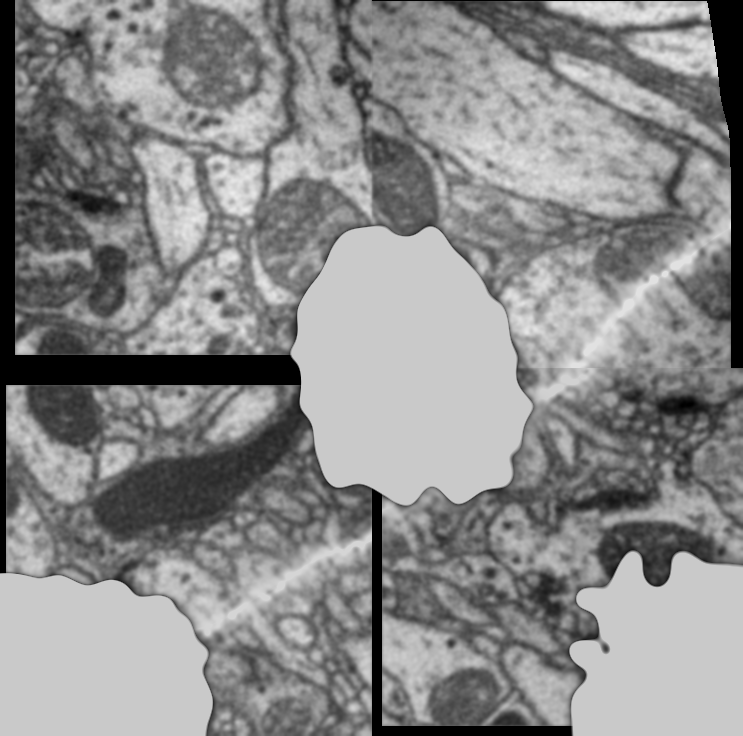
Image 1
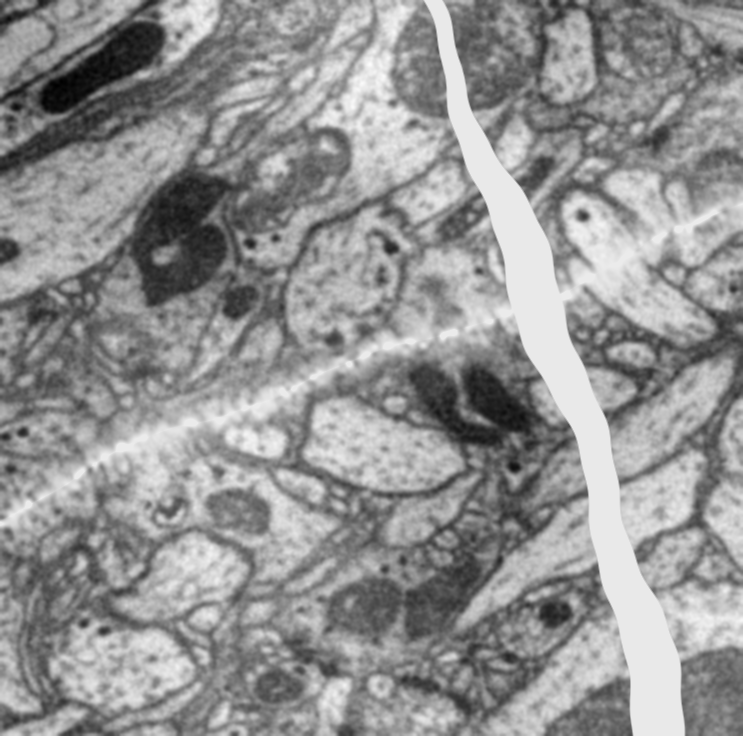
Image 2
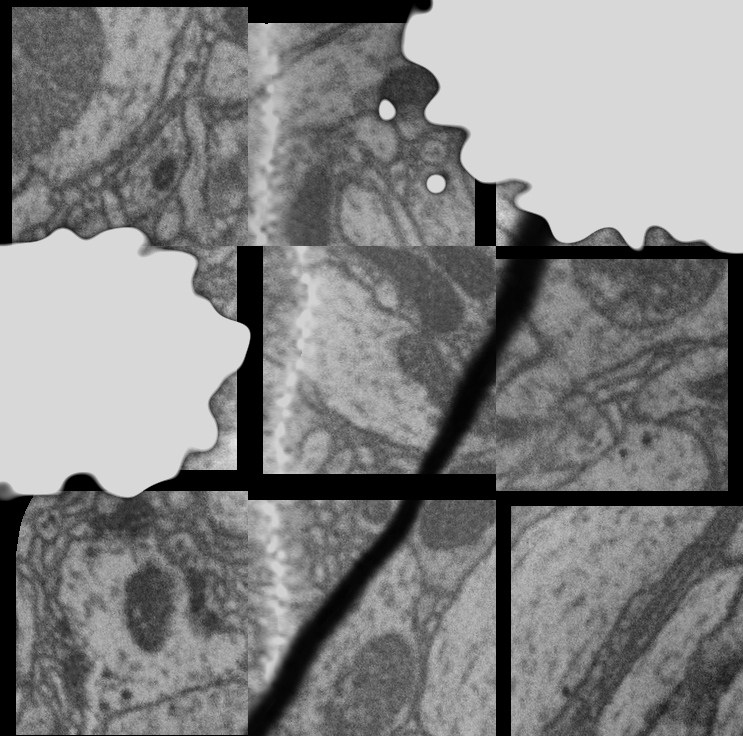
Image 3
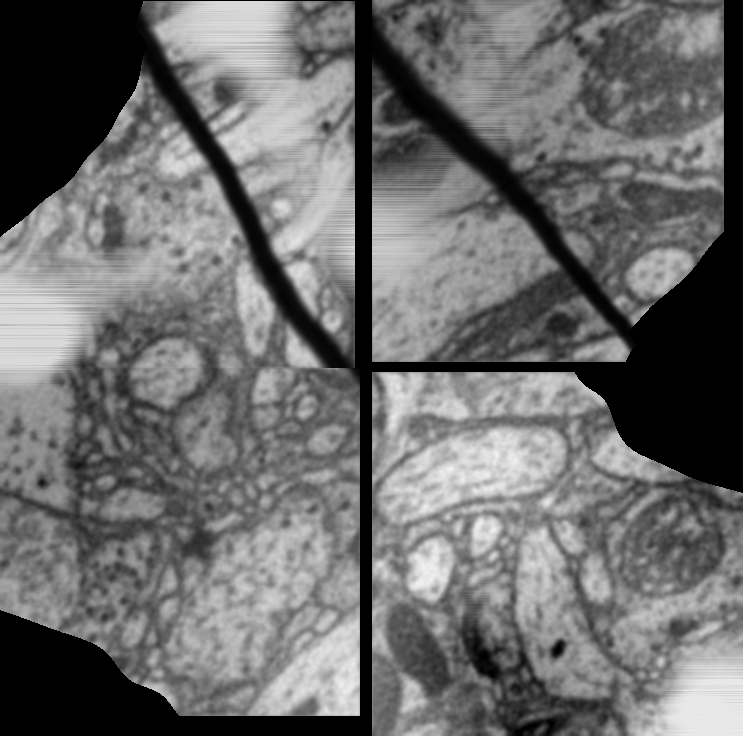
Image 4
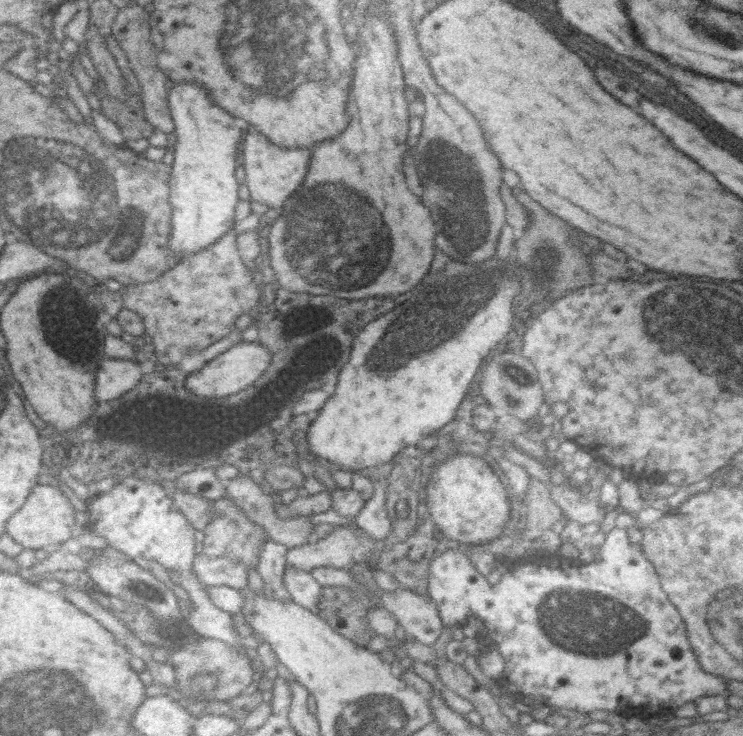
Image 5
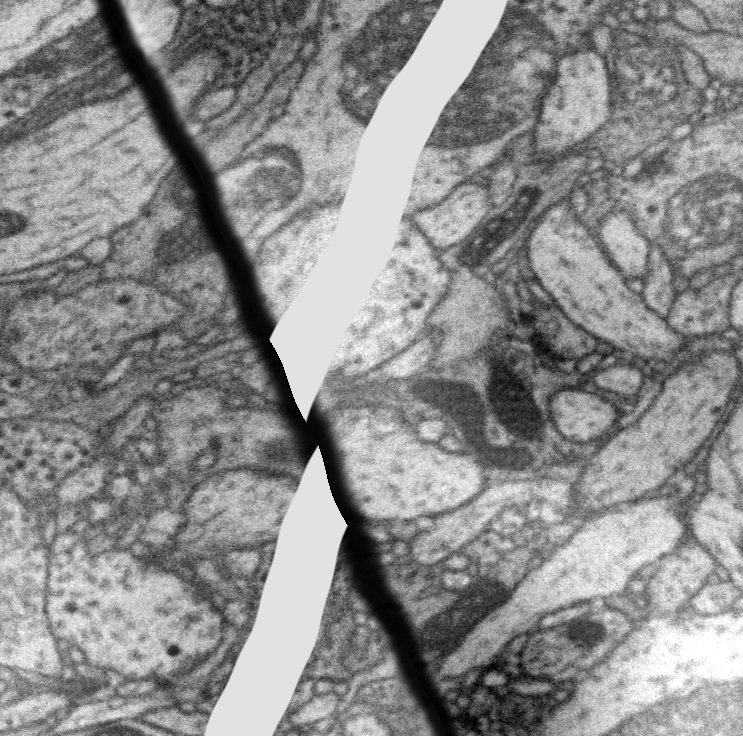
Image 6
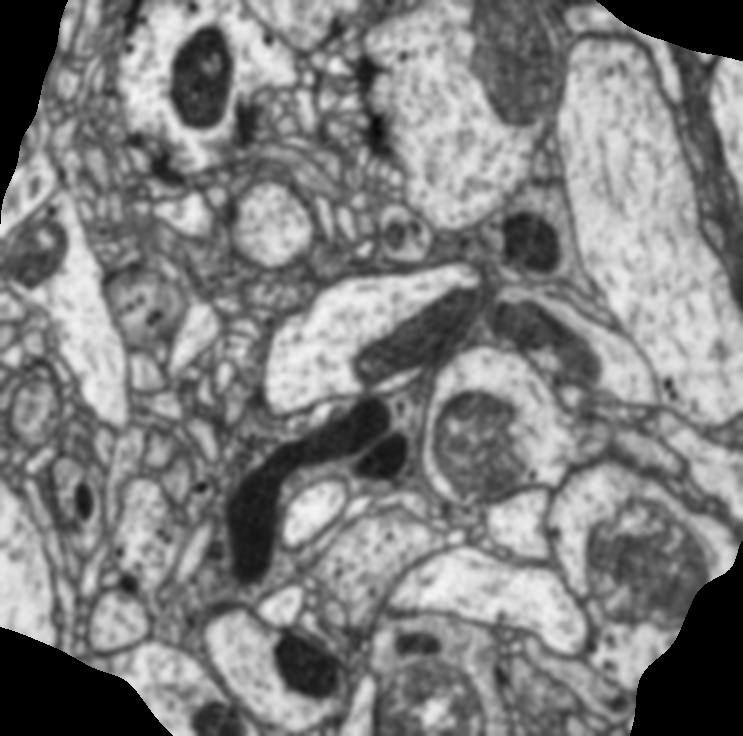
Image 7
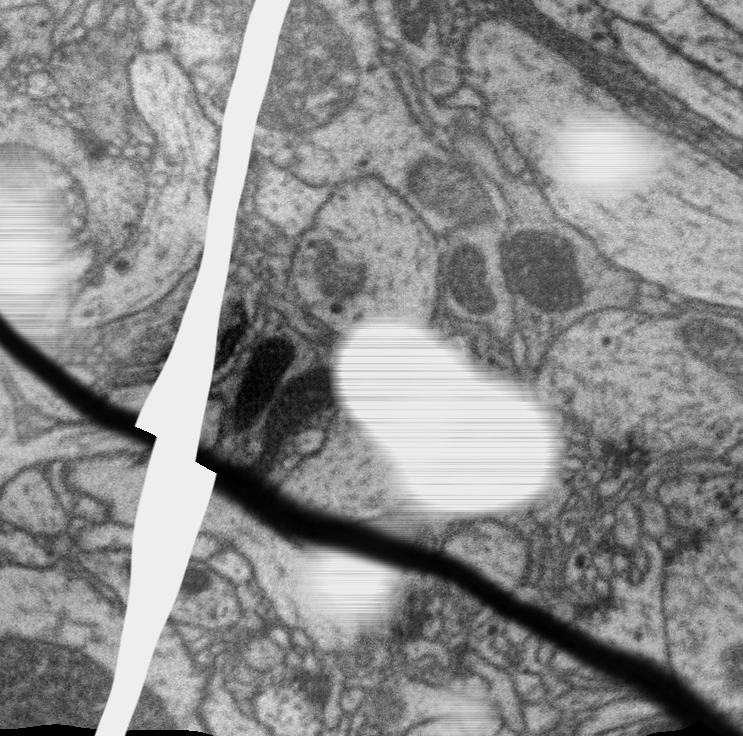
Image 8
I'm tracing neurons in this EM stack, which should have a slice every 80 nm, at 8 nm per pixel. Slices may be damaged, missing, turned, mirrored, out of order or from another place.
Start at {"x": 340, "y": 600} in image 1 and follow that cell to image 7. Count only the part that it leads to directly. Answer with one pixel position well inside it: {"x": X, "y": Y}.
{"x": 166, "y": 404}

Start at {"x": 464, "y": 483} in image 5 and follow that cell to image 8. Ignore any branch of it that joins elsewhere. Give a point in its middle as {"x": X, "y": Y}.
{"x": 480, "y": 561}

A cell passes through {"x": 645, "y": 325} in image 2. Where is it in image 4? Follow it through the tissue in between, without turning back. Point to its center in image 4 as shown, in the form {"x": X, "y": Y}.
{"x": 565, "y": 659}

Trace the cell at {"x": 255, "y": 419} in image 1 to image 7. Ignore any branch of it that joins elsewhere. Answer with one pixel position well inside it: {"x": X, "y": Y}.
{"x": 306, "y": 516}

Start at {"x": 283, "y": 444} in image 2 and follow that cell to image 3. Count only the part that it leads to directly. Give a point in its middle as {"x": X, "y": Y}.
{"x": 316, "y": 447}

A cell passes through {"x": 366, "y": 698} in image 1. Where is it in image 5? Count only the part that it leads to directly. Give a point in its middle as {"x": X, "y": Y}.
{"x": 300, "y": 718}

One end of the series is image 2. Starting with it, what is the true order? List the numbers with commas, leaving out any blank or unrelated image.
2, 6, 4, 8, 3, 7, 5, 1

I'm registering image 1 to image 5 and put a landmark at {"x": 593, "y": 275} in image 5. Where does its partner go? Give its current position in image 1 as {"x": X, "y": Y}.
{"x": 547, "y": 241}

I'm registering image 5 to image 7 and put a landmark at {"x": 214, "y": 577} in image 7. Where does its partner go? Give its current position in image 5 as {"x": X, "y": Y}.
{"x": 123, "y": 446}

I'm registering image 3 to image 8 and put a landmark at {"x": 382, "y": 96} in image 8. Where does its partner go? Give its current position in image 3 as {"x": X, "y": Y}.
{"x": 616, "y": 354}

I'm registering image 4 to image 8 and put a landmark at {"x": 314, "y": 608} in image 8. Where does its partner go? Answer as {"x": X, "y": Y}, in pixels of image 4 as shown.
{"x": 187, "y": 151}

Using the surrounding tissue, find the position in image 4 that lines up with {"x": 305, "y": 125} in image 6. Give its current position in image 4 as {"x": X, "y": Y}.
{"x": 550, "y": 142}

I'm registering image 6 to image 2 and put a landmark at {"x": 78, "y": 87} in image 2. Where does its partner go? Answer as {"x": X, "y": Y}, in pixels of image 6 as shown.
{"x": 95, "y": 51}

